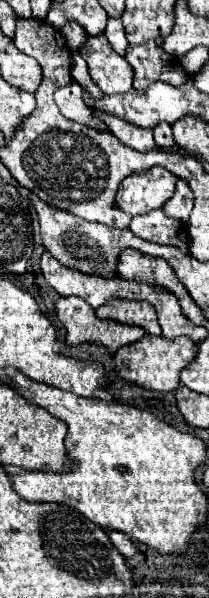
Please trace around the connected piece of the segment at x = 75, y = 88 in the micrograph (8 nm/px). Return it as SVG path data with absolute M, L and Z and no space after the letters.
M72 81L72 85L66 85L66 87L60 87L56 93L54 93L54 101L56 105L60 107L60 113L64 117L68 117L70 121L76 121L76 123L84 123L92 129L102 129L102 131L108 131L108 127L104 125L104 121L100 121L92 109L88 109L82 101L82 89L80 85L76 85L76 81Z

